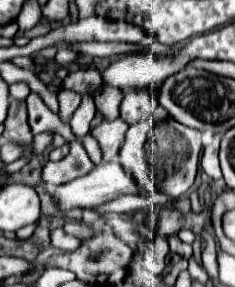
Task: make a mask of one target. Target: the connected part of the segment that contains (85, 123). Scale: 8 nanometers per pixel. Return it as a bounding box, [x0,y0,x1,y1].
[69,94,96,136]

